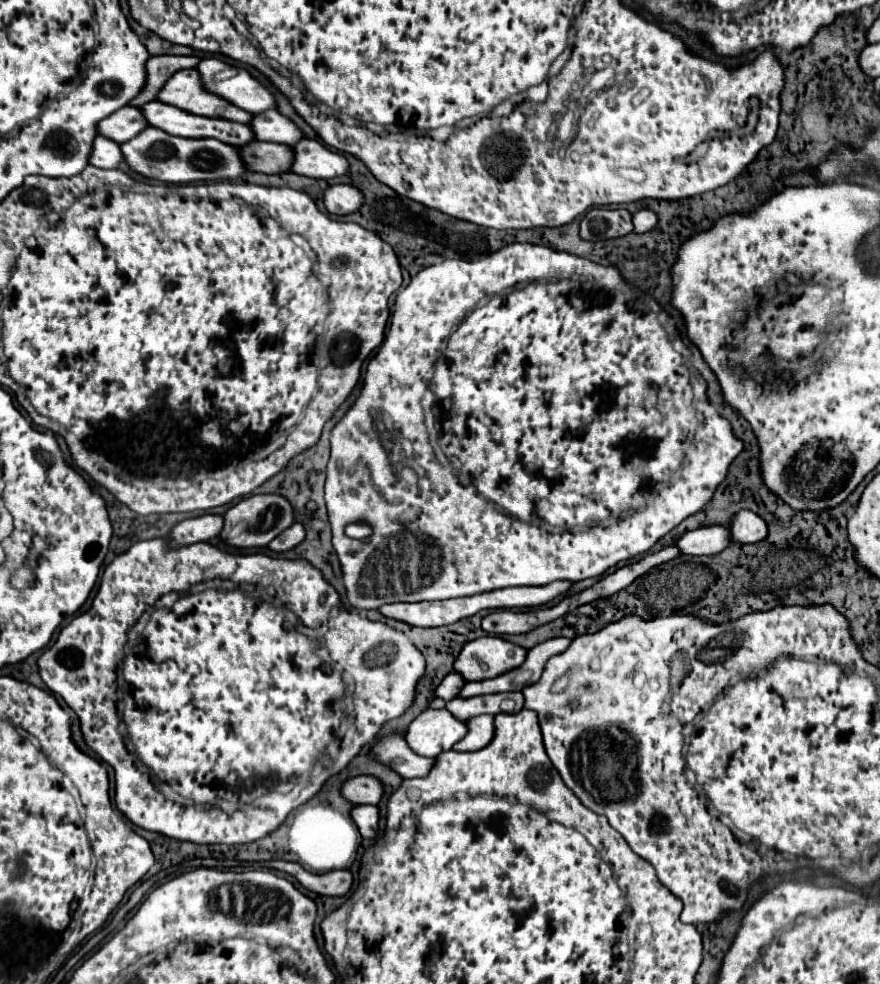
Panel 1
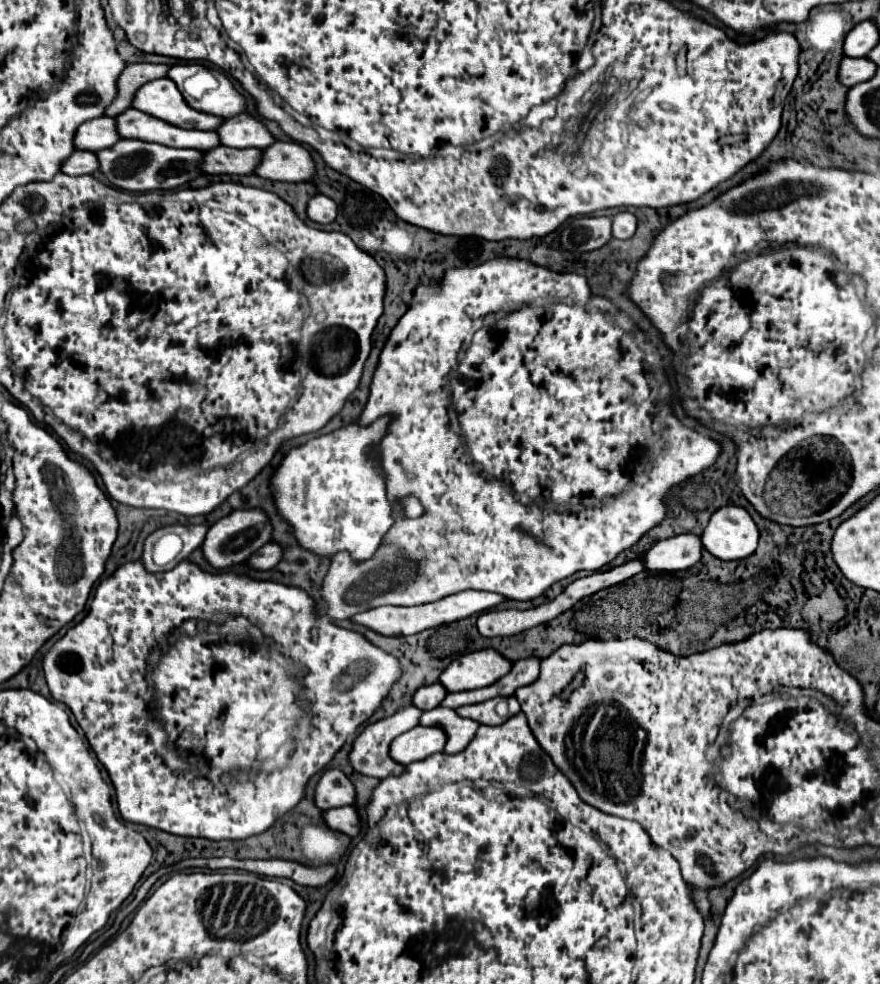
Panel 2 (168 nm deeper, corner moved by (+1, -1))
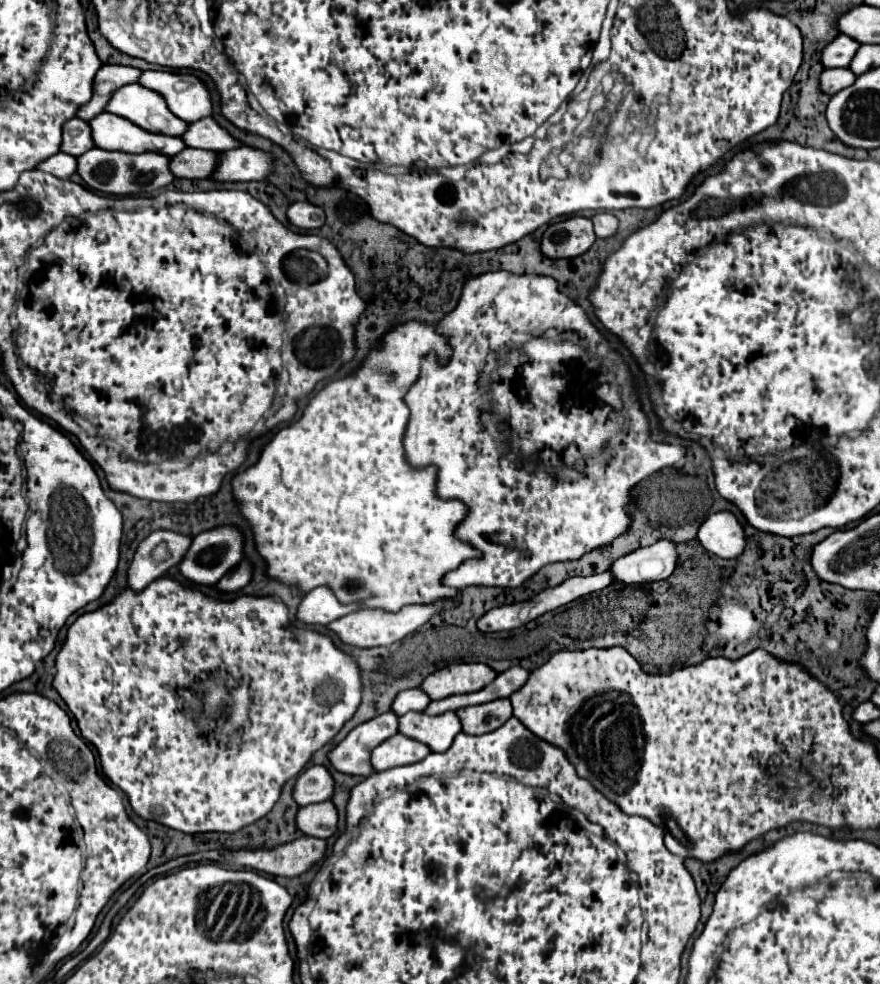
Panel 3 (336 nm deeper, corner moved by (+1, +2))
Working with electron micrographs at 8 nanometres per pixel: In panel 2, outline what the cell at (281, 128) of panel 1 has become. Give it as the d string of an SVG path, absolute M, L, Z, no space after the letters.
M246 112L238 114L236 118L224 120L216 128L216 134L220 138L220 144L230 146L230 148L260 148L260 150L264 150L274 142L274 138L266 130L266 126L256 116L250 116Z

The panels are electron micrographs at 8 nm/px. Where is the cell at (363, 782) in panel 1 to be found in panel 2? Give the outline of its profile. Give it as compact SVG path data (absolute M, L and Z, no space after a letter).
M328 768L320 774L320 780L314 788L314 804L320 810L348 806L354 802L352 782L336 768Z

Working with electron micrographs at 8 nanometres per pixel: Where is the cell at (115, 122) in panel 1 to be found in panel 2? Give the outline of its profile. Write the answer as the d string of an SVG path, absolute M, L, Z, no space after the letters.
M102 116L96 120L88 120L76 130L76 150L86 150L86 152L98 152L108 146L114 146L120 140L116 132L116 120Z

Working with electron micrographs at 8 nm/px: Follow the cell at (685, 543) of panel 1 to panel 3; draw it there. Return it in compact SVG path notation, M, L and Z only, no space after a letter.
M660 539L654 545L640 547L624 557L620 557L612 565L612 573L618 583L626 585L642 585L660 579L668 579L678 561L676 543L668 539Z

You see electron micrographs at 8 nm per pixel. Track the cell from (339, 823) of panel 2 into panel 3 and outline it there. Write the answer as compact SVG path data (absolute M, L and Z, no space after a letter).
M332 801L306 805L298 809L296 825L302 833L318 839L328 839L338 831L338 809Z

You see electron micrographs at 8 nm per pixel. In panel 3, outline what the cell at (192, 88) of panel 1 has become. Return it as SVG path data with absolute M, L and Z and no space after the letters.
M140 83L120 87L116 95L112 95L106 111L132 119L132 123L152 133L184 135L190 125L188 121L172 115L166 99L158 91L152 91Z

